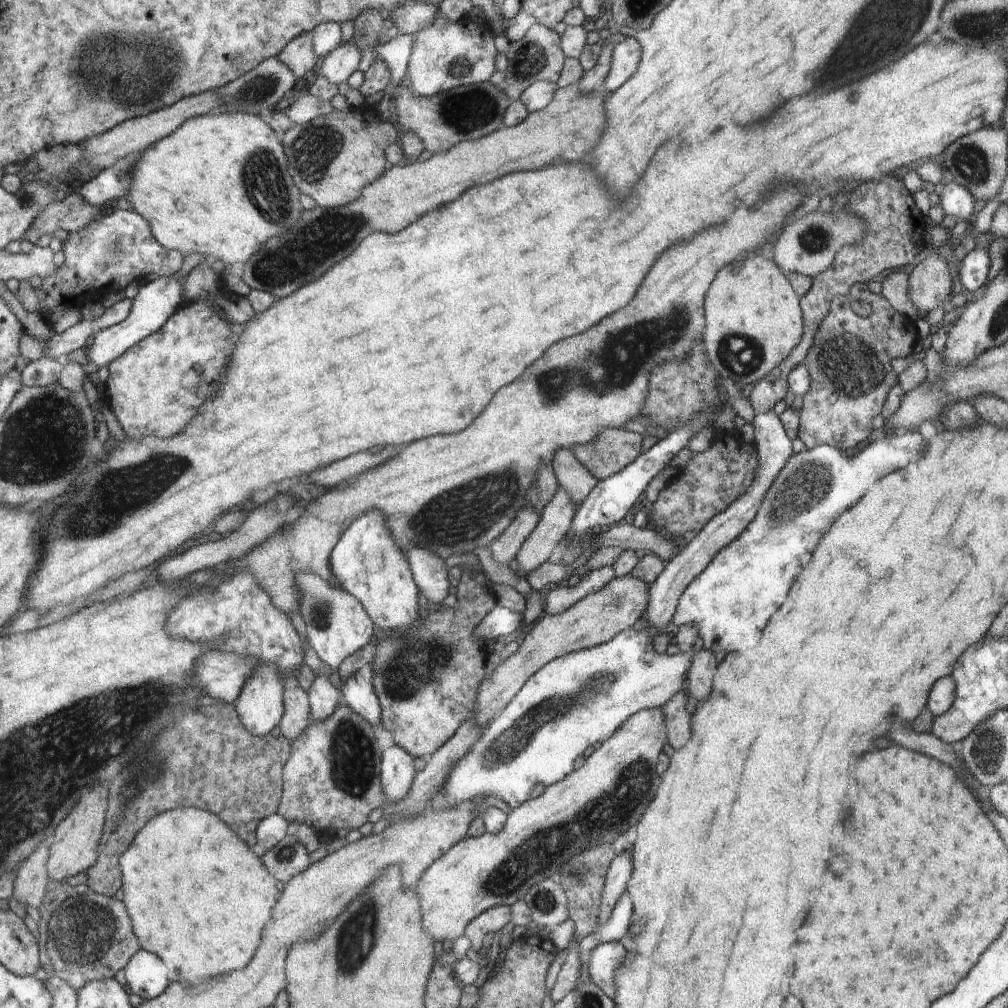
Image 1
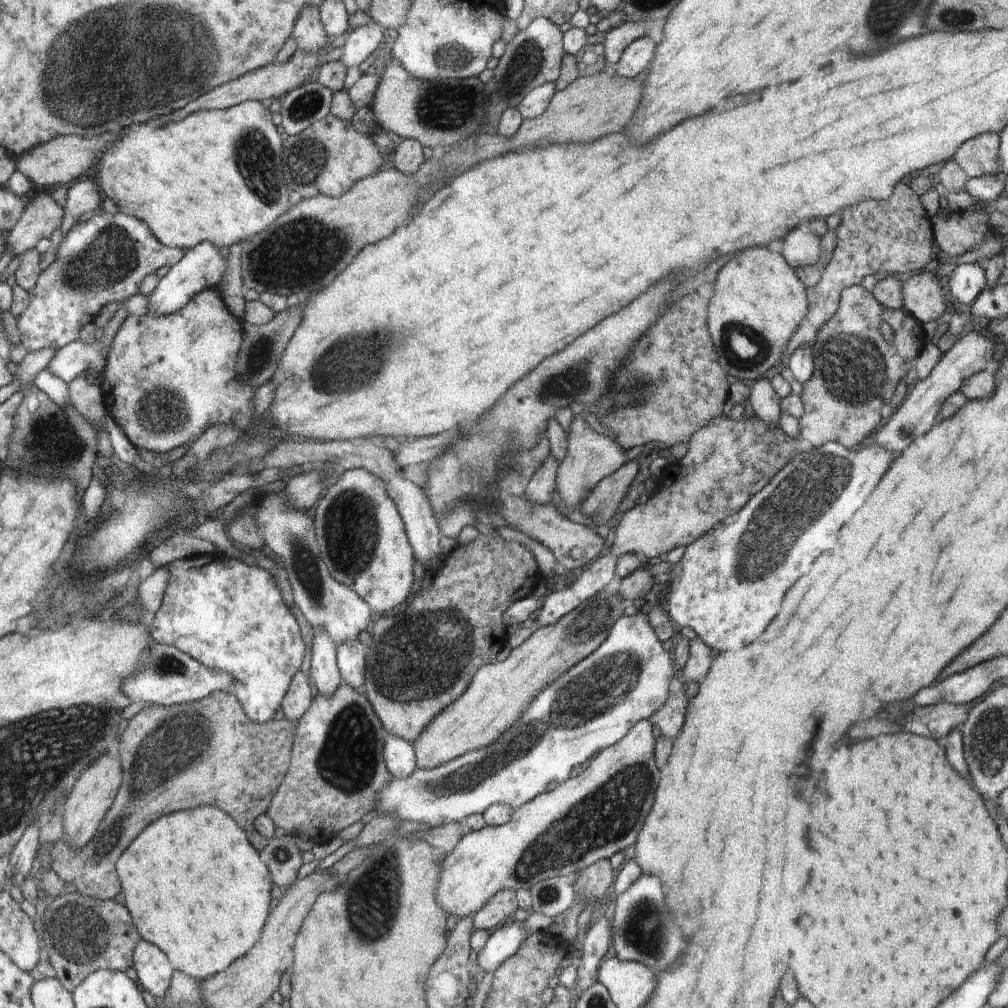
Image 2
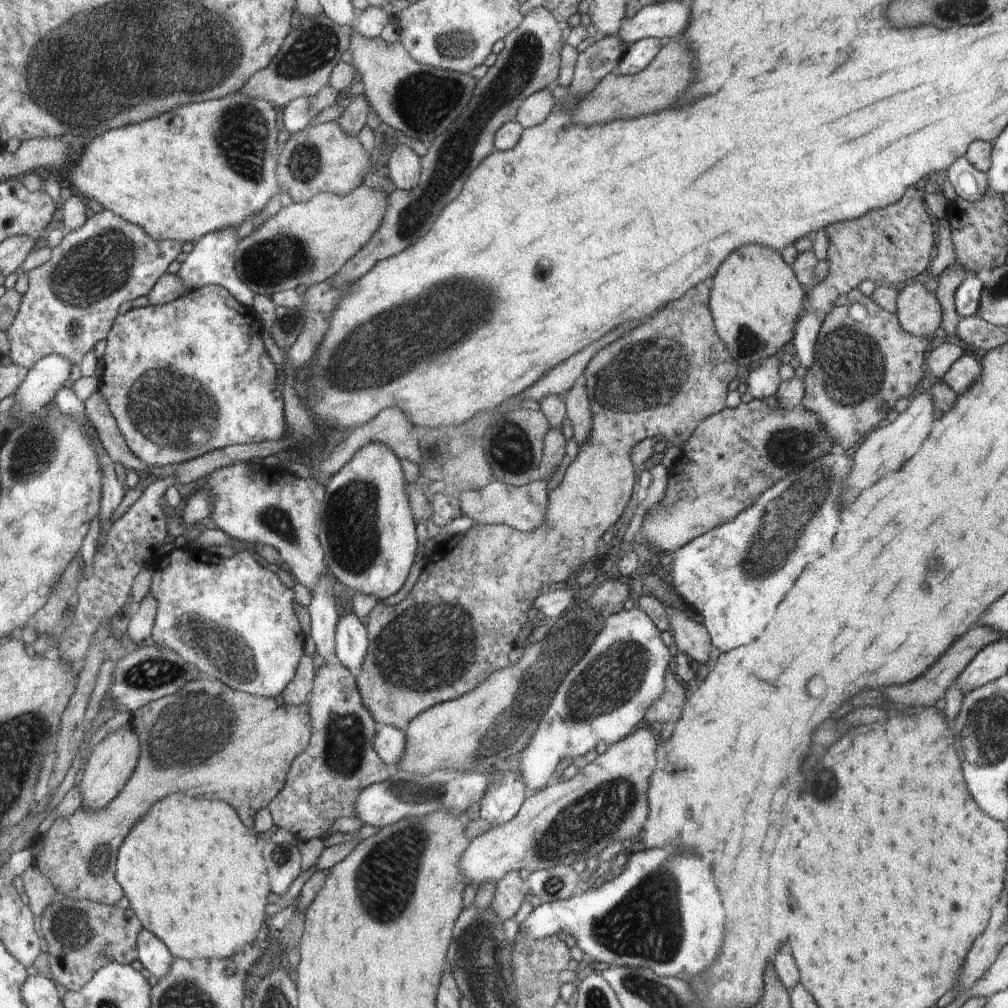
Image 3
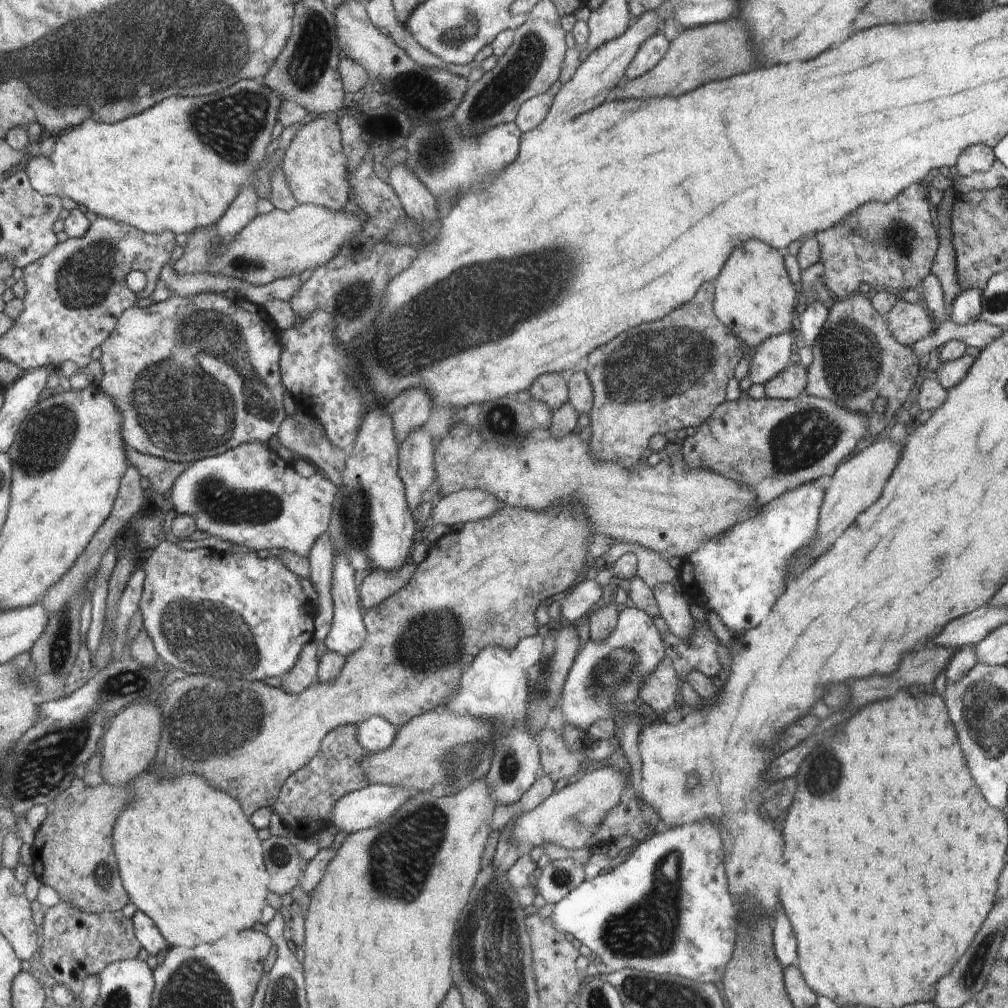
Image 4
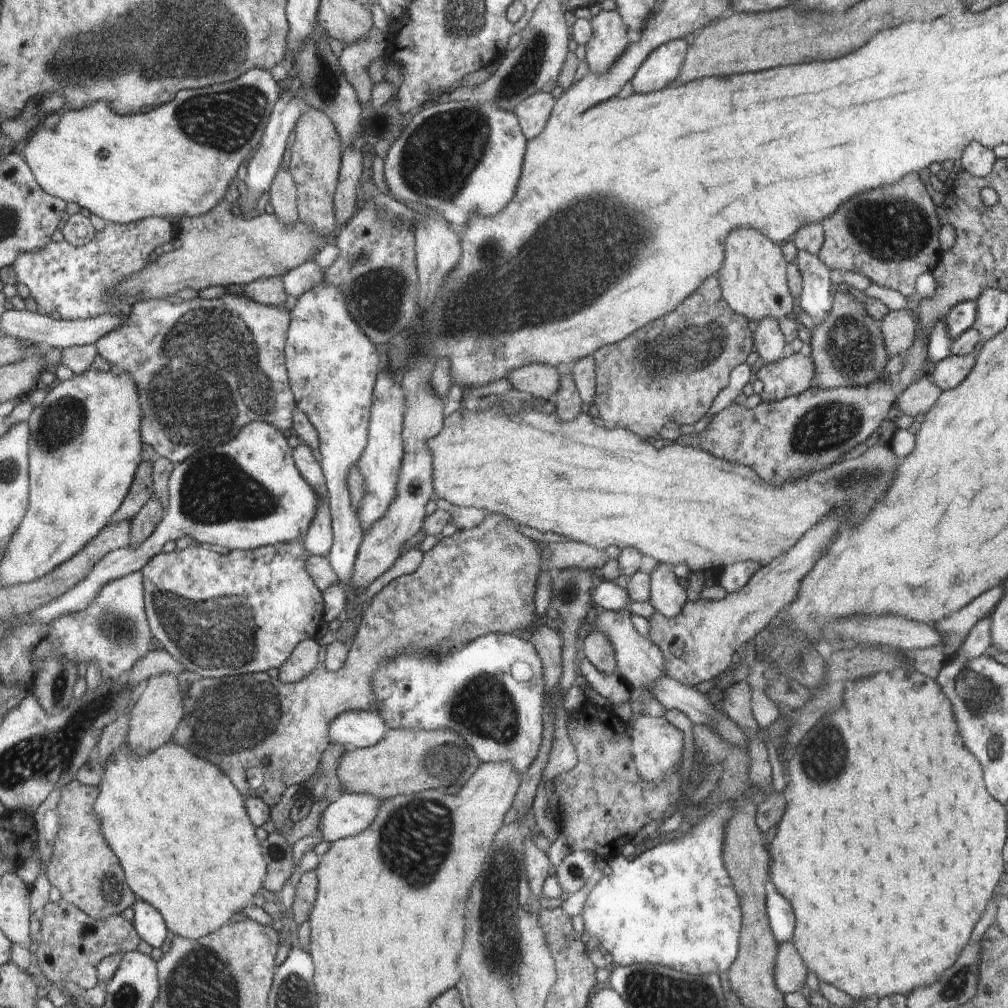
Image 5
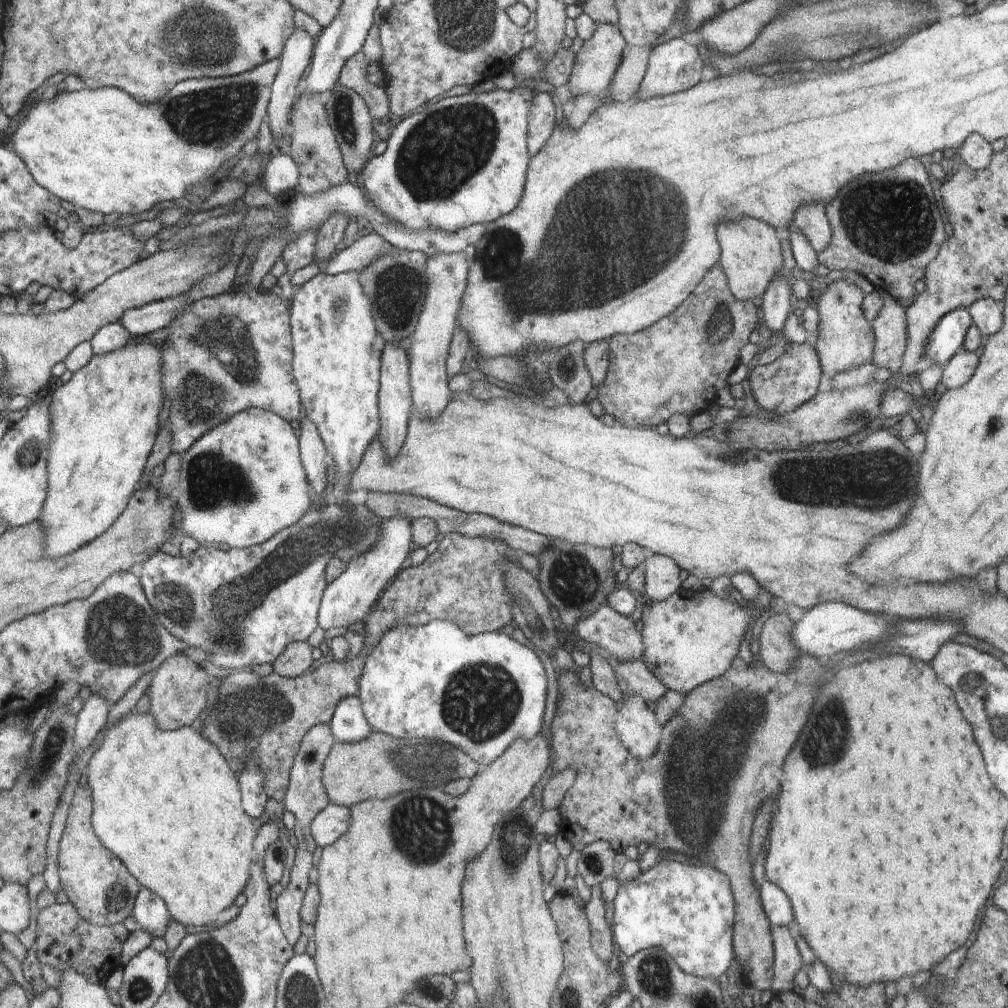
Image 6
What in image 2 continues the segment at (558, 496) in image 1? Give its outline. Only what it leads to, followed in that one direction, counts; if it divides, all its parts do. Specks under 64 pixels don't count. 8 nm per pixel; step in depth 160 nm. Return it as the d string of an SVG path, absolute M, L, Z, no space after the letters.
M580 415L573 418L567 440L566 456L562 458L555 475L555 487L564 504L563 507L559 504L555 507L562 514L562 518L568 518L566 509L578 509L581 502L584 502L584 498L592 494L592 490L596 488L596 484L600 480L613 474L618 468L629 462L628 456L626 456L627 448L622 448L614 440L594 432Z

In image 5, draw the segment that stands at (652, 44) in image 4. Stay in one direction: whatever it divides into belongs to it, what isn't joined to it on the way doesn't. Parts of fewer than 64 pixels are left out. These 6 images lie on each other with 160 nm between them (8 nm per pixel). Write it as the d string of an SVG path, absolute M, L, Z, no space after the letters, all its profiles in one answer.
M676 39L652 51L631 79L634 93L652 93L676 84L689 47L684 39Z

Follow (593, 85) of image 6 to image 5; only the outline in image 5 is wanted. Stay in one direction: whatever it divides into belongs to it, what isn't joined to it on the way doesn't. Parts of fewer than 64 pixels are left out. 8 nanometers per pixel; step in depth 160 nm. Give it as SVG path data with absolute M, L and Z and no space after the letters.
M602 10L590 20L592 37L586 44L588 68L594 74L611 72L614 62L629 44L627 27L616 10Z

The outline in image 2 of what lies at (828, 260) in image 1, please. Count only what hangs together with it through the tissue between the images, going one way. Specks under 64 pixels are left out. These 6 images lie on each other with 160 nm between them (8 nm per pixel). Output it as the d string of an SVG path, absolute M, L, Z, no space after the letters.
M808 228L792 230L780 244L779 251L794 270L819 265L821 240L822 237L812 234Z

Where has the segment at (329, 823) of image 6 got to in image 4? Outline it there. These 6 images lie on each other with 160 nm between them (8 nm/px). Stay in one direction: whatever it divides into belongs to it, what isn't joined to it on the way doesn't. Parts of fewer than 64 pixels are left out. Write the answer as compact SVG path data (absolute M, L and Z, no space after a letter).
M369 784L339 799L332 810L333 825L350 834L386 822L415 792L404 787Z

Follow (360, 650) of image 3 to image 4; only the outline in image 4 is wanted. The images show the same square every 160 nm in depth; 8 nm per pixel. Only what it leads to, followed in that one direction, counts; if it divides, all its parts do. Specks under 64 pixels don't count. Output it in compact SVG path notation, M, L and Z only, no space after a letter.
M335 555L335 563L332 573L331 595L333 600L333 619L331 622L331 629L328 631L324 644L327 646L328 651L334 651L341 654L343 657L349 657L354 651L360 650L367 638L367 627L364 624L363 616L359 609L359 594L356 592L358 588L354 583L356 580L355 568L345 559L342 555Z

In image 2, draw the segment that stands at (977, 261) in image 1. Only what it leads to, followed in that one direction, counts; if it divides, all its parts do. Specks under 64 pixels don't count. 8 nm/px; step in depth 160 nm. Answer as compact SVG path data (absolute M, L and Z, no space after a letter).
M979 263L958 265L951 276L951 289L954 298L962 304L973 304L987 289L985 270Z

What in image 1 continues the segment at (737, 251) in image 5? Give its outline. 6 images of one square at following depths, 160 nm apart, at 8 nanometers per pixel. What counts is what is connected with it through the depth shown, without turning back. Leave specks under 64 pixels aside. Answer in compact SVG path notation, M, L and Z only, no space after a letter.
M758 254L745 258L716 275L706 298L706 323L702 342L708 360L720 373L722 379L731 378L735 384L749 388L778 367L803 338L803 307L798 302L798 293L782 269L769 255Z

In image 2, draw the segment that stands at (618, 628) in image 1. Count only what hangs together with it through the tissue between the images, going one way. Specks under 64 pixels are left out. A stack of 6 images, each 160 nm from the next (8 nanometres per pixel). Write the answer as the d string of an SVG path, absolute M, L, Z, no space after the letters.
M602 590L562 616L556 624L535 628L532 636L520 647L512 649L504 662L497 661L480 668L463 696L432 722L420 739L412 743L418 768L430 770L458 756L495 744L519 722L520 716L544 688L556 683L564 672L587 659L606 642L623 615L622 601L624 598L619 593L608 594Z

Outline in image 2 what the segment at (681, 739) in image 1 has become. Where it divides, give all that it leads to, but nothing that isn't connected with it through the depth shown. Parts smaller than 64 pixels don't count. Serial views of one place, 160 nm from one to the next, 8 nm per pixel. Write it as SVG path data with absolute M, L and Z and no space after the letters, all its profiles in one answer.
M678 678L671 682L671 694L668 696L667 703L660 711L650 716L647 720L651 724L656 724L660 728L662 735L668 736L670 740L680 736L683 726L686 723L687 708L689 701L686 696L686 684L682 684Z

